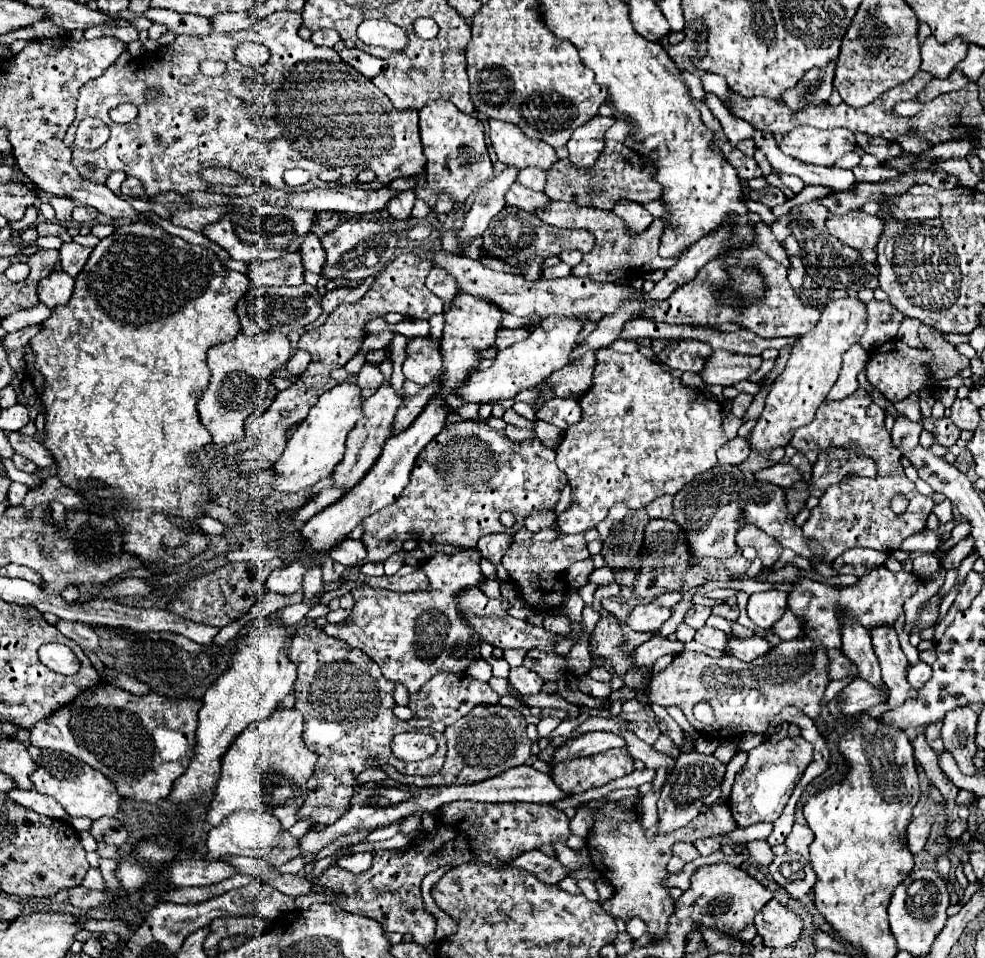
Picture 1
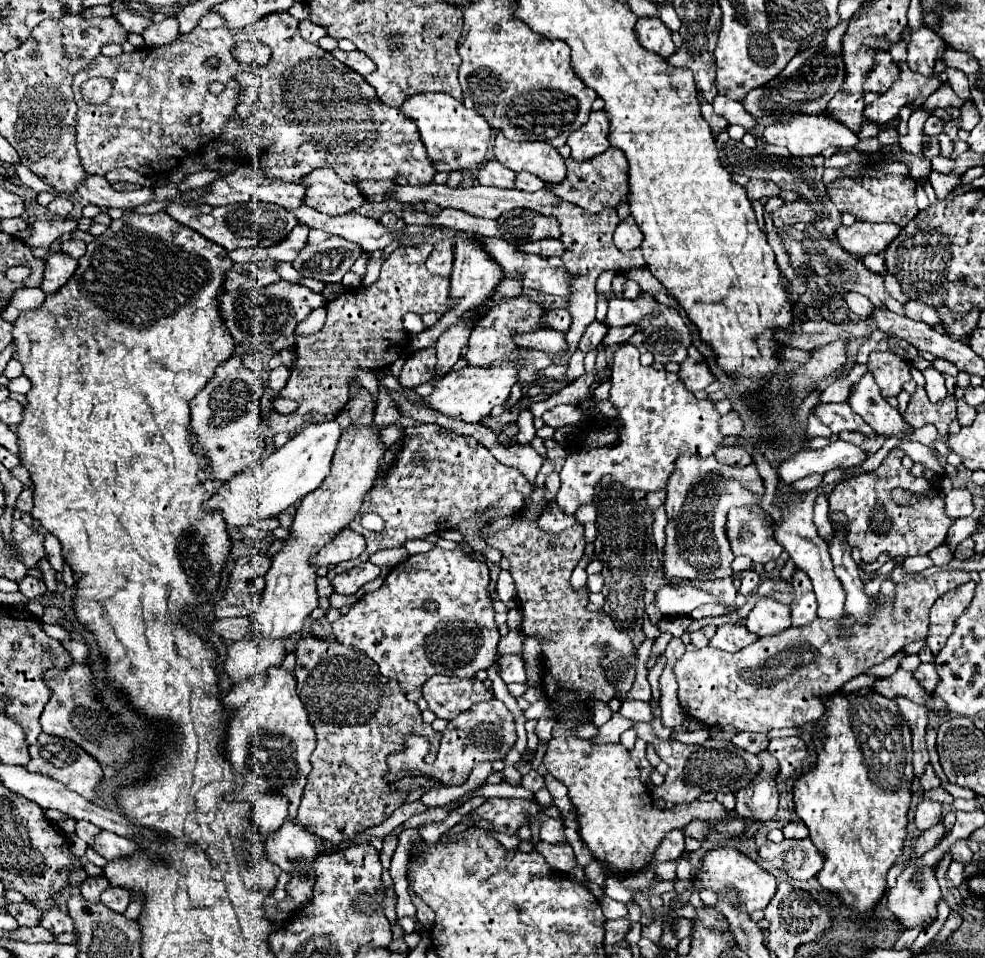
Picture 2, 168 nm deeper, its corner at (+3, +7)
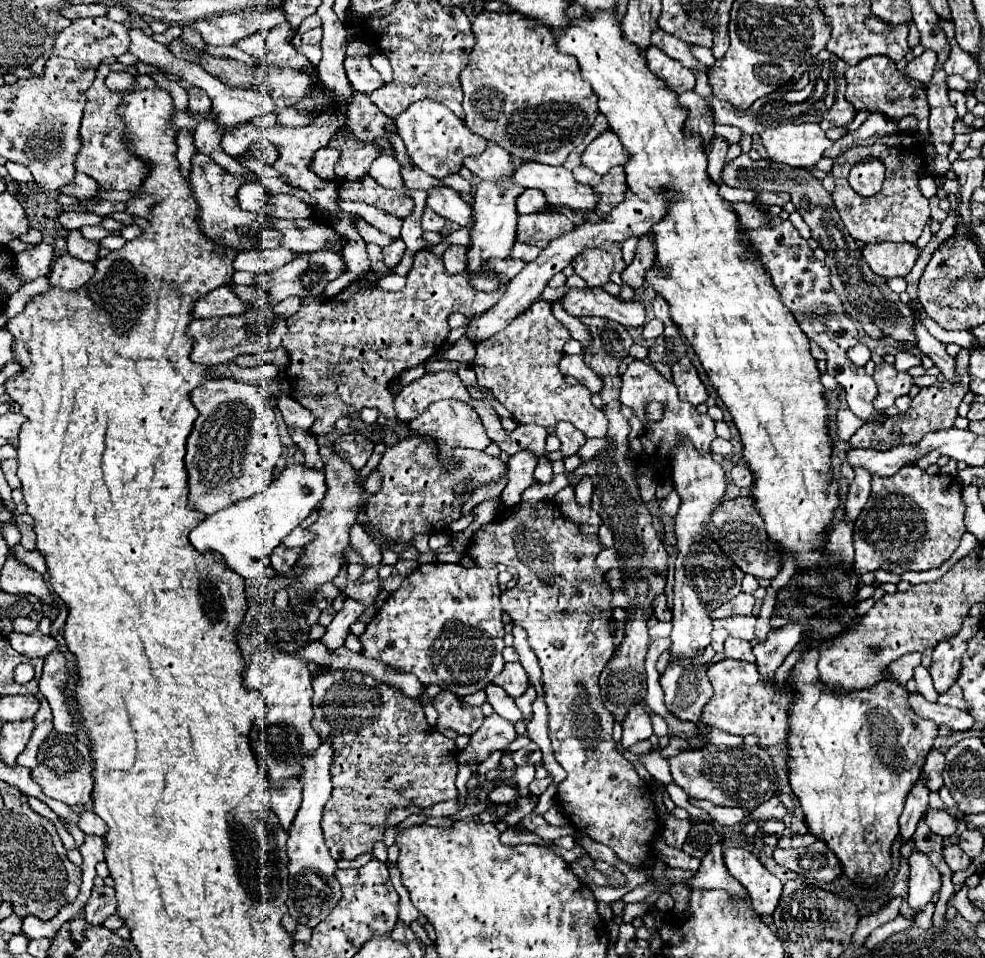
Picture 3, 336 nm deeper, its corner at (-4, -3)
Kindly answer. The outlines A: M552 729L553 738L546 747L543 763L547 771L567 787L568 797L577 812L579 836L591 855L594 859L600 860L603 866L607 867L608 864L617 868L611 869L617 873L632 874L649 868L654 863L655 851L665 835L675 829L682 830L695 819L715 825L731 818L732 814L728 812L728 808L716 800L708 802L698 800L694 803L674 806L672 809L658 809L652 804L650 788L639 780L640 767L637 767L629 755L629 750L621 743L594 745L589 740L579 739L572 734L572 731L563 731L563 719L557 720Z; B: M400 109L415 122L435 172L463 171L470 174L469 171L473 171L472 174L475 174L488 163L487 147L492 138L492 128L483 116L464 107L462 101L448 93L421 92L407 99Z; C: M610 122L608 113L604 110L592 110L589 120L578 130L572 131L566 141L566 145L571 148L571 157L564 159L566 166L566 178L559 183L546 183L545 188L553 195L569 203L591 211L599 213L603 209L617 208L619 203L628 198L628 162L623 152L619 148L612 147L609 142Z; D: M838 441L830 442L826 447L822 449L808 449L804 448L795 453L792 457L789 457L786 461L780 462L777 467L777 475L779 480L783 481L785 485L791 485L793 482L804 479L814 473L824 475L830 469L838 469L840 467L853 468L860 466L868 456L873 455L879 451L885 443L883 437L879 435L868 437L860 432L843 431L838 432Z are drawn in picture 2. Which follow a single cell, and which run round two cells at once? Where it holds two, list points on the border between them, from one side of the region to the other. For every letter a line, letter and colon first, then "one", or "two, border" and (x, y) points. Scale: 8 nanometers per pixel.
A: one
B: one
C: two, border (611, 147), (609, 146), (600, 154), (585, 160), (575, 160), (570, 157)
D: two, border (839, 439), (853, 442), (868, 455)

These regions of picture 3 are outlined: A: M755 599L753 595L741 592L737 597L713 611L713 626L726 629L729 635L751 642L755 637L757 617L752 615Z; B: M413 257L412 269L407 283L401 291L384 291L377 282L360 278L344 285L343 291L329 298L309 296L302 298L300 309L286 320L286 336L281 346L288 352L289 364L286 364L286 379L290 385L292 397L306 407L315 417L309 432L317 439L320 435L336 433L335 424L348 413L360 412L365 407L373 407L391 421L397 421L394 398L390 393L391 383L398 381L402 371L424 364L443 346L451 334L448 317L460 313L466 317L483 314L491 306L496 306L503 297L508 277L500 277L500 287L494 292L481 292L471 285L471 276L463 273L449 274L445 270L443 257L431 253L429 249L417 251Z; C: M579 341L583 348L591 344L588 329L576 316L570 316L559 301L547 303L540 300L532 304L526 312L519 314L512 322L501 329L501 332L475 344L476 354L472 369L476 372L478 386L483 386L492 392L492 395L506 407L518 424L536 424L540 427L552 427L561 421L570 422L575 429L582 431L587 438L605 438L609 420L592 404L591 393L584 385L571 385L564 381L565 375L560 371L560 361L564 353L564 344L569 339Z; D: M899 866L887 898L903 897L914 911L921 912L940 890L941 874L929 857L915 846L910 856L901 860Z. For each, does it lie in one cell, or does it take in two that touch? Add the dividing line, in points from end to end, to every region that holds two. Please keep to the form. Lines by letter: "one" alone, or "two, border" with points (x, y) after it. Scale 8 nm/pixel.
A: two, border (751, 615), (732, 614), (713, 620)
B: one
C: two, border (551, 303), (553, 316), (565, 327), (571, 337)
D: two, border (907, 858), (909, 871), (906, 898)

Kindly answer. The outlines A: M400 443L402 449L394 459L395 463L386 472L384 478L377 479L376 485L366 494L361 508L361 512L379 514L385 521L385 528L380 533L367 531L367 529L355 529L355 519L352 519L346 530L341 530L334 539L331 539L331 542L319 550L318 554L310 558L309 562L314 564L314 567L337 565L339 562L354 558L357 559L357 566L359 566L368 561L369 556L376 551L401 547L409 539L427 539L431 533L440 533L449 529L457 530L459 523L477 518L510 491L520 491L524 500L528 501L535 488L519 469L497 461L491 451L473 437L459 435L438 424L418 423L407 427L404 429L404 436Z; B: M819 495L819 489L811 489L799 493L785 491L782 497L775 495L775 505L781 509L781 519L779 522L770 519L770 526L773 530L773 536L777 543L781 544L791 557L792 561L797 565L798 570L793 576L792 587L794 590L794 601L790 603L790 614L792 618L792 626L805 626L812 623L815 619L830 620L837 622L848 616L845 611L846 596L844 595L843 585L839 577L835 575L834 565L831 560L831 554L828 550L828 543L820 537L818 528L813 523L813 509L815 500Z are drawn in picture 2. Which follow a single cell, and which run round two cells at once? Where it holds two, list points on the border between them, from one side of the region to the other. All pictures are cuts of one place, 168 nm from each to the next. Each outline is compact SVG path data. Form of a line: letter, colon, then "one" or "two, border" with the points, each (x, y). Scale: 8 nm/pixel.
A: two, border (349, 527), (358, 532), (365, 542), (365, 547), (357, 558)
B: two, border (798, 570), (801, 569), (808, 576), (811, 583), (816, 598), (816, 614), (818, 618)

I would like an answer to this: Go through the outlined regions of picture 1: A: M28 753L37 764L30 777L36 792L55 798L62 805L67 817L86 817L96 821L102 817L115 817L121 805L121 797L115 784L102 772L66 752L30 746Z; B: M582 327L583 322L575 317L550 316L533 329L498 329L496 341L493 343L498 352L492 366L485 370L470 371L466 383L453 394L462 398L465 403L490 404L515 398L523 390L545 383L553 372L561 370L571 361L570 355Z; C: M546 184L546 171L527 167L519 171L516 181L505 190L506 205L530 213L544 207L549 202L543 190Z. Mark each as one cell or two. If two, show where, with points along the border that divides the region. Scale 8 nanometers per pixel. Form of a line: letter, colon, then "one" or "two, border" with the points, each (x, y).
A: one
B: two, border (531, 329), (528, 337), (498, 351)
C: two, border (516, 181), (525, 187), (542, 192)

